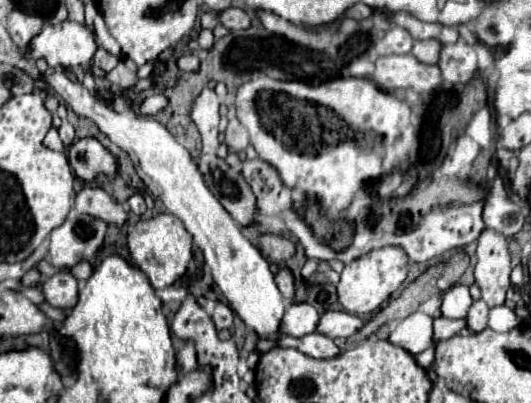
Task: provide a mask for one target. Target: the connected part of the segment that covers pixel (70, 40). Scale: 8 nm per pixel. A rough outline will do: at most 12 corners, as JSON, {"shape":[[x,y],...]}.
{"shape":[[62,21],[30,41],[48,67],[88,65],[98,49],[84,23]]}

